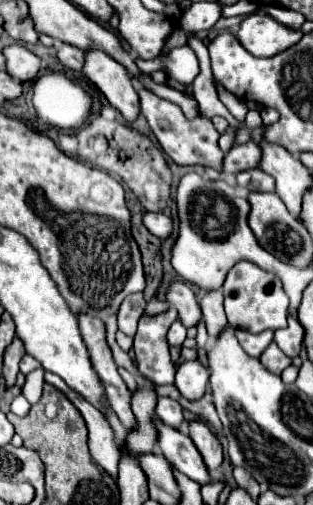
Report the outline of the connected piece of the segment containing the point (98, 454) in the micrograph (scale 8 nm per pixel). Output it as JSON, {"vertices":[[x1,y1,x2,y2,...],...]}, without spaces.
{"vertices":[[46,373,46,383,60,389,76,405,76,409,82,413,82,417,84,417,84,421,88,425,88,431,90,431,90,435,88,435,90,455,116,481,116,477,118,477,118,461,122,457,122,451,120,451,120,445,118,445,118,441,114,437,114,431,110,429,108,421,104,419,104,415,98,409,94,409,82,395,72,391,58,375]]}

